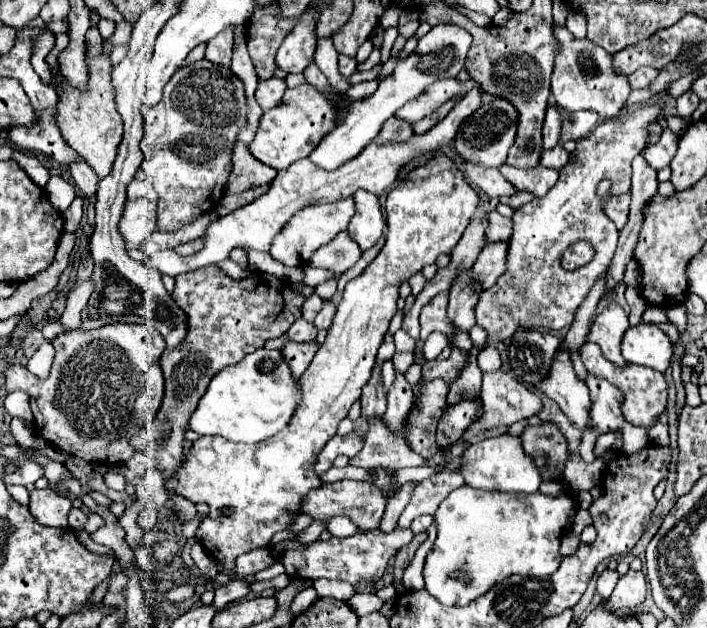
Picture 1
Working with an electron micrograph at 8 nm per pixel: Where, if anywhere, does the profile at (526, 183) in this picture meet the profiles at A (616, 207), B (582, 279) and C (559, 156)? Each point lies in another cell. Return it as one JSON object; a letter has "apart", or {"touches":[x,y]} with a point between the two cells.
{"A":"apart","B":{"touches":[551,187]},"C":{"touches":[548,166]}}

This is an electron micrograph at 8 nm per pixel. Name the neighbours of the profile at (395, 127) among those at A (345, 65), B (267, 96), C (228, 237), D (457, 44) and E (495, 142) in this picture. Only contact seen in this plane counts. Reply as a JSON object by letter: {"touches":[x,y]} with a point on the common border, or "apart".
{"A":"apart","B":"apart","C":{"touches":[393,142]},"D":{"touches":[381,127]},"E":"apart"}

